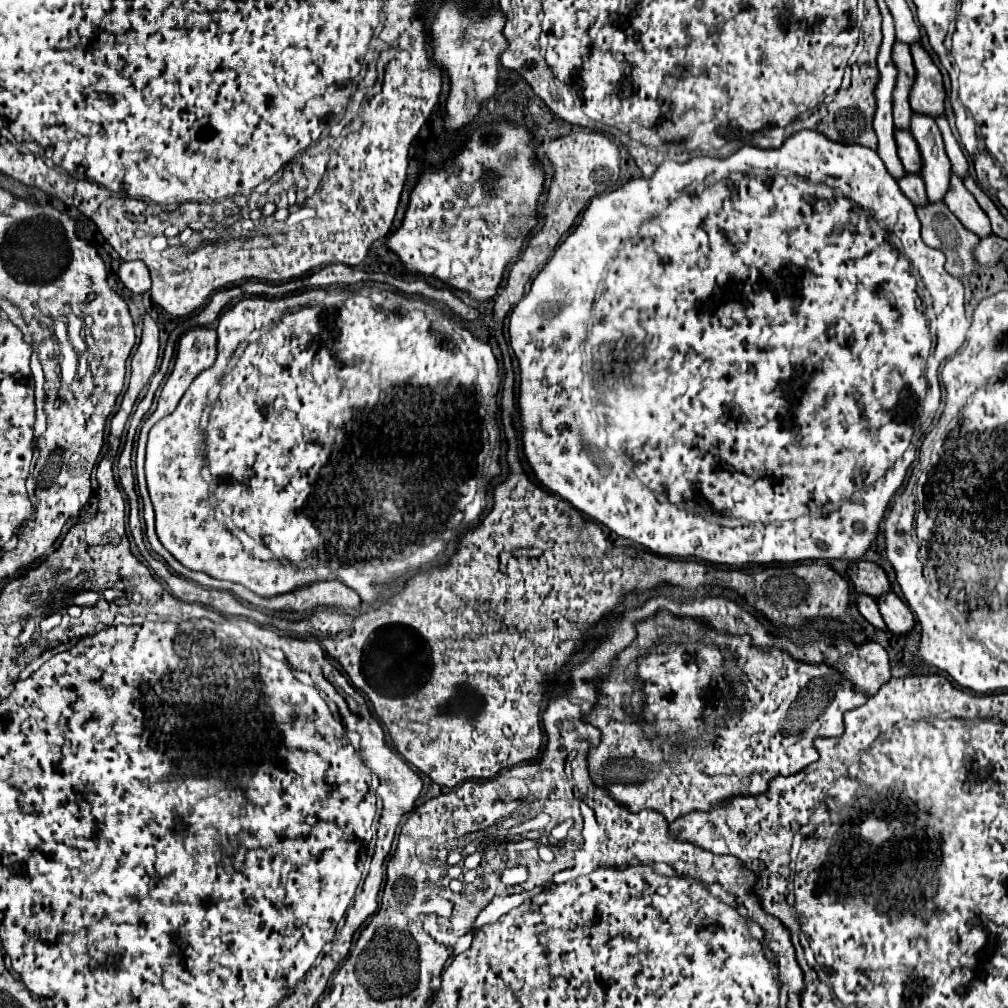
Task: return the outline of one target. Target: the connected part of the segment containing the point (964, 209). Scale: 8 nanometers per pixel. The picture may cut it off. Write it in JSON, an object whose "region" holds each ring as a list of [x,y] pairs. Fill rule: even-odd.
{"region":[[[951,172],[951,188],[947,190],[947,196],[943,198],[943,202],[961,220],[965,228],[969,228],[981,238],[991,234],[991,224],[987,220],[987,214],[979,208],[977,200],[967,192],[967,188],[963,186],[961,178],[955,172]]]}

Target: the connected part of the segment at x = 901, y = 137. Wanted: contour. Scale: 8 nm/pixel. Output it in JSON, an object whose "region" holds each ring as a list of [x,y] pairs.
{"region":[[[895,130],[895,140],[897,140],[897,148],[899,148],[899,158],[905,166],[907,172],[919,172],[921,170],[921,156],[919,156],[919,148],[915,138],[911,136],[911,132],[903,132],[903,130]]]}

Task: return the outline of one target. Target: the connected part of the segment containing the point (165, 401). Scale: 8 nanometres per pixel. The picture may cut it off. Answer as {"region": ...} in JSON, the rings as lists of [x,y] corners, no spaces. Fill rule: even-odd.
{"region":[[[193,328],[193,330],[189,330],[189,332],[185,332],[185,334],[181,336],[179,346],[177,346],[175,366],[173,366],[173,372],[169,374],[169,378],[165,380],[165,386],[163,386],[161,396],[159,396],[159,402],[157,402],[157,410],[147,418],[147,422],[143,424],[143,428],[141,428],[141,432],[139,432],[139,440],[137,440],[137,442],[139,442],[141,446],[145,446],[147,434],[149,434],[149,430],[151,430],[151,426],[157,424],[163,416],[167,416],[167,414],[171,414],[171,412],[175,410],[175,406],[177,406],[179,400],[183,398],[185,390],[191,386],[191,382],[195,380],[195,376],[197,376],[201,370],[213,366],[213,362],[215,362],[215,344],[217,344],[217,334],[215,334],[213,328]]]}

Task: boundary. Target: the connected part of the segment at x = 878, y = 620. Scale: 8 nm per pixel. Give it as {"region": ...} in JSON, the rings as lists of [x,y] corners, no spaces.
{"region":[[[859,594],[859,596],[857,596],[857,608],[859,608],[861,616],[863,616],[869,624],[873,624],[875,628],[885,628],[885,622],[883,622],[879,610],[877,610],[877,602],[875,602],[871,596]]]}

